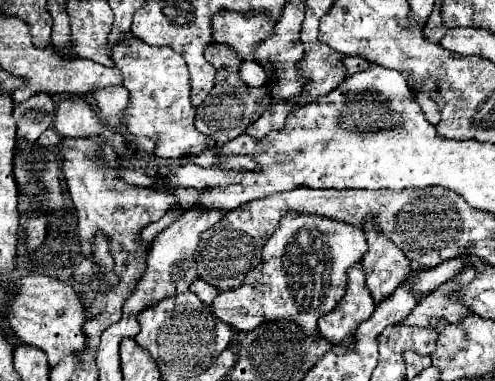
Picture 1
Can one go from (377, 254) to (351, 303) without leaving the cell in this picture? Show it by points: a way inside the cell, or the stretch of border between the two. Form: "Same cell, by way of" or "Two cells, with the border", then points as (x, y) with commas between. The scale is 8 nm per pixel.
Two cells, with the border (361, 262), (363, 266), (363, 271), (365, 272), (364, 279), (367, 286), (367, 291), (370, 291), (371, 299), (374, 299), (375, 303), (377, 303)

